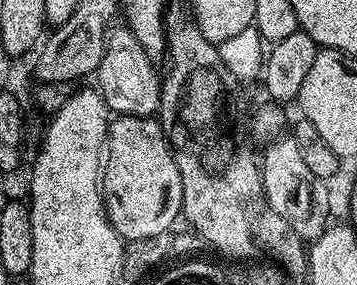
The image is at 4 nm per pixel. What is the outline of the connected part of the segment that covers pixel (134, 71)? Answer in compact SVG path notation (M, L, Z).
M126 26L113 27L110 32L110 50L102 54L100 65L94 73L94 84L109 113L116 116L151 116L160 110L161 73L156 72L153 57L142 50L138 38Z

